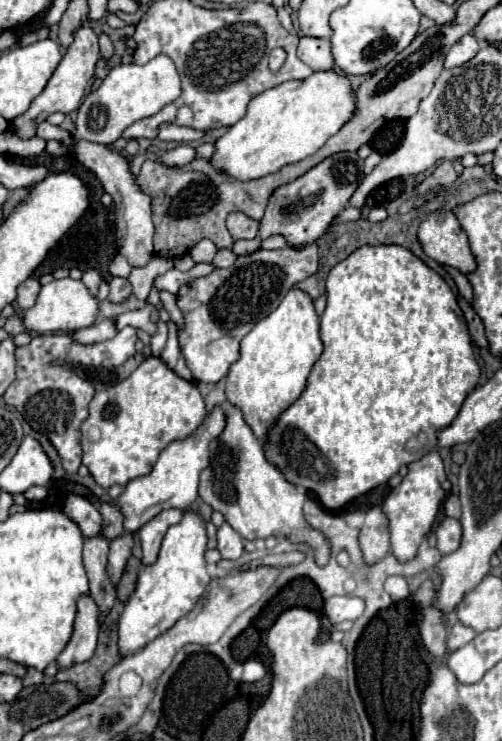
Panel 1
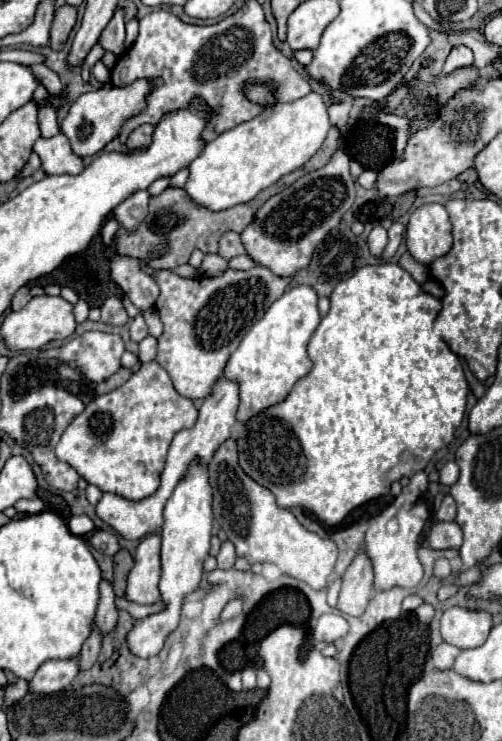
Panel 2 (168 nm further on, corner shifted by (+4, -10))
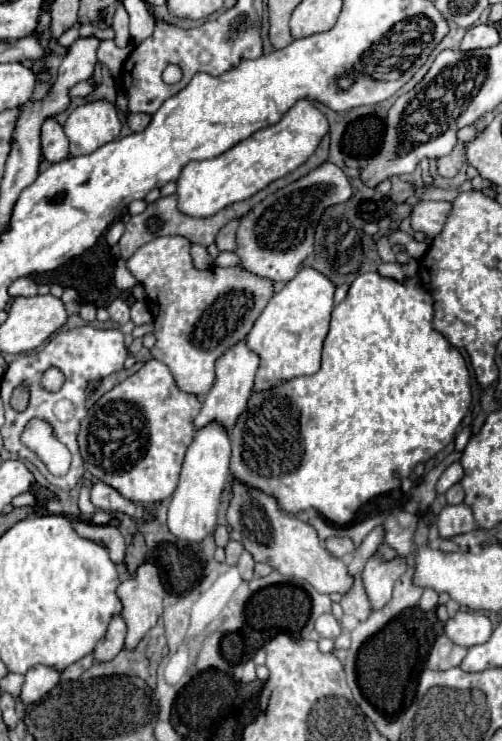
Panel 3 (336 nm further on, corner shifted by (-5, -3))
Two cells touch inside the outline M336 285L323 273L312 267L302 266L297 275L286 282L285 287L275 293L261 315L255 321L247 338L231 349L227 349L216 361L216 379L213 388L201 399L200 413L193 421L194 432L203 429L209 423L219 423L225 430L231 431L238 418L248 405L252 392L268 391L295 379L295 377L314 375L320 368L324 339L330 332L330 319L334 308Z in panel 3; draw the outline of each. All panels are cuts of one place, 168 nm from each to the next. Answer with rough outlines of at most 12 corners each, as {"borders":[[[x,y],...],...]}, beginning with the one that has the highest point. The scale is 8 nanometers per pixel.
{"borders":[[[302,266],[246,338],[252,392],[319,371],[336,285]],[[246,340],[216,361],[194,432],[231,431],[252,395],[259,357]]]}

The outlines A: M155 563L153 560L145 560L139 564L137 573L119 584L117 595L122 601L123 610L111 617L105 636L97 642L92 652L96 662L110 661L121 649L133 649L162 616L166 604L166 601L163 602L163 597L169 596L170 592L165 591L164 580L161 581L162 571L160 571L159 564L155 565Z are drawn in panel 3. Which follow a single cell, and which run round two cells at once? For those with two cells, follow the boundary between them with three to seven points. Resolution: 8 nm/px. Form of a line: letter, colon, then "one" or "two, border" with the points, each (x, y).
A: two, border (120, 612), (126, 624), (124, 647)

